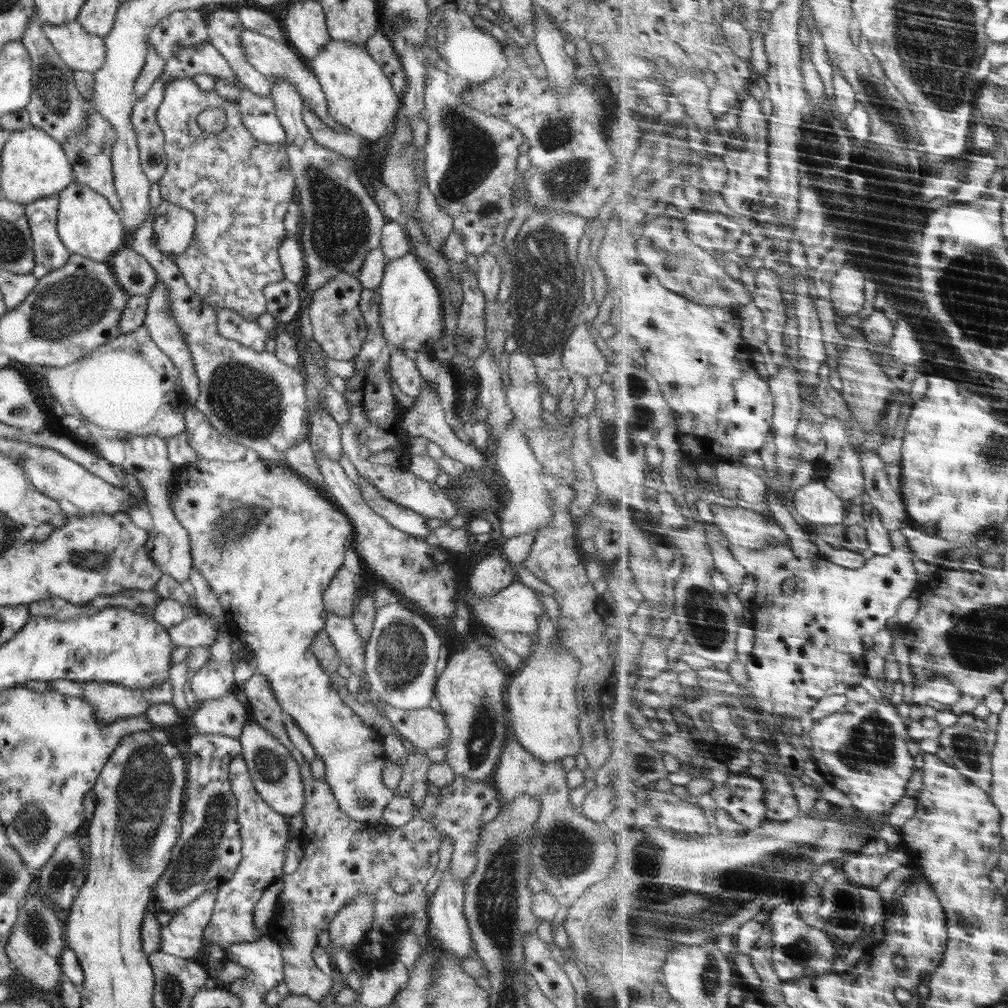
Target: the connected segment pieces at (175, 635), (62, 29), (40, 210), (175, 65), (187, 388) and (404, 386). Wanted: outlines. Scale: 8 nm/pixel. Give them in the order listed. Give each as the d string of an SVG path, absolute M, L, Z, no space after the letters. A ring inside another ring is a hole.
M201 614L185 618L180 625L168 629L168 635L178 648L184 647L210 647L218 640L220 625L214 619L208 619Z
M78 21L66 22L60 26L44 22L40 25L68 68L94 74L104 64L104 39L86 32Z
M40 198L25 205L34 242L35 265L30 273L37 279L62 268L72 256L57 233L58 207L56 198Z
M209 42L197 44L192 48L179 48L174 56L166 60L164 72L171 74L174 79L192 79L197 74L202 73L209 74L219 81L228 80L228 82L232 82L235 80L234 71L230 68L228 61Z
M160 280L152 287L147 298L146 316L143 325L148 329L151 339L156 346L168 355L173 365L179 370L180 384L184 390L184 395L188 402L195 404L195 400L199 396L199 378L197 377L193 358L191 357L188 345L182 336L179 324L174 320L171 313L171 304L169 303L169 292L167 286Z
M395 348L389 360L391 380L396 382L396 389L416 399L424 384L415 359L411 353Z

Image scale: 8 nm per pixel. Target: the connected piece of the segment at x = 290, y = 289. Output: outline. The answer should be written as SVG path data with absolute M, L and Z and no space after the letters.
M286 280L267 284L263 295L267 302L267 313L272 314L277 322L289 323L296 318L300 310L301 286Z

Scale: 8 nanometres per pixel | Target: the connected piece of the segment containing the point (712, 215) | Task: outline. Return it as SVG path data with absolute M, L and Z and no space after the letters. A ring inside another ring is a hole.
M696 212L690 220L690 238L716 258L722 258L728 250L738 250L740 238L746 234L742 224L720 212ZM722 242L722 246L718 246Z

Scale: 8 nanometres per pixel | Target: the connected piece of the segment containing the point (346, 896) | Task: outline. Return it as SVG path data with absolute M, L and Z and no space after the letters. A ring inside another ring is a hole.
M255 673L243 684L243 691L248 699L248 712L253 720L261 728L271 733L280 741L298 762L304 785L304 806L301 810L304 817L304 829L301 832L301 843L304 856L298 869L288 875L283 875L282 894L280 895L277 910L274 913L272 922L268 927L267 934L272 937L279 945L283 956L283 982L287 985L290 993L295 995L307 996L319 1002L333 987L333 979L324 974L314 962L313 952L318 948L319 936L331 926L330 922L338 914L338 911L351 900L354 900L361 892L369 894L373 900L374 918L370 924L370 930L361 938L363 960L372 966L384 966L387 962L395 959L394 943L396 938L401 935L401 928L395 923L395 916L400 916L403 912L418 912L423 908L427 909L428 899L425 897L426 884L436 873L438 865L438 849L442 839L441 832L427 820L422 820L415 816L401 827L392 827L383 832L376 831L376 825L361 823L352 820L337 803L332 794L329 784L324 778L313 778L311 766L306 763L302 753L294 747L289 740L285 726L283 708L278 704L272 687L264 675ZM394 876L402 876L410 882L410 890L406 894L398 894L389 885L389 880Z

